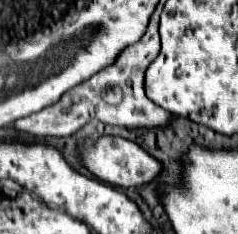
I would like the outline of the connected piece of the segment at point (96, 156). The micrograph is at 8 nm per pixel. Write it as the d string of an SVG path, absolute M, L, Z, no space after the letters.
M100 137L96 141L94 147L82 147L80 151L82 161L86 165L86 169L90 173L94 173L100 181L106 181L110 185L116 187L144 187L148 185L152 179L156 179L162 173L162 163L158 159L154 159L148 151L144 151L140 145L136 145L134 141L122 139L122 137Z

